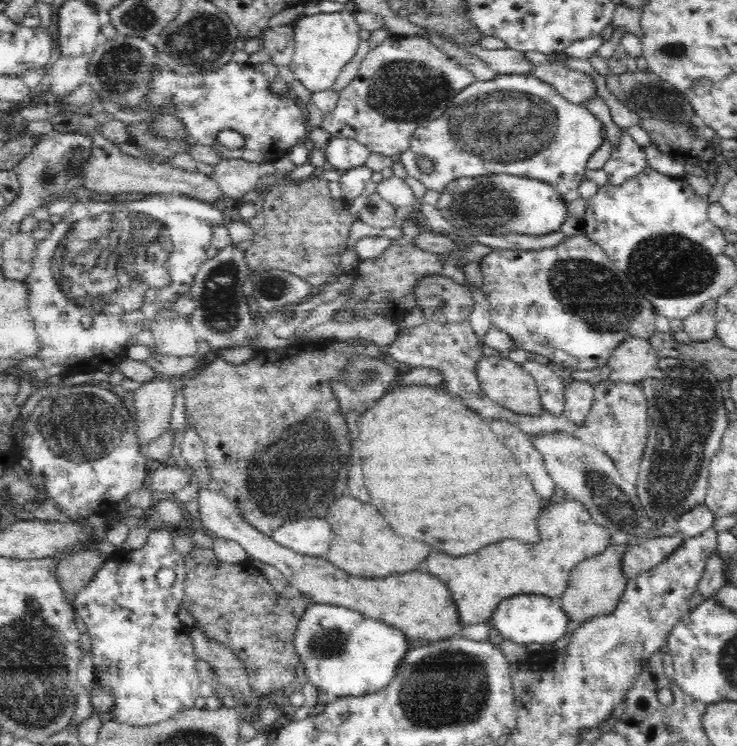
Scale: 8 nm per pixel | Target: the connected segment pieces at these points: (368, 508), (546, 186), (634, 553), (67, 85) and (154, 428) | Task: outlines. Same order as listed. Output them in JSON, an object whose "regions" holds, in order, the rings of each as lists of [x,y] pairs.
{"regions":[[[[350,496],[336,498],[328,508],[326,521],[332,529],[332,544],[326,552],[326,558],[340,570],[350,576],[366,578],[384,578],[394,572],[410,572],[422,569],[424,560],[430,556],[430,546],[398,536],[387,520],[372,508],[372,504],[362,504]]],[[[485,175],[459,179],[446,186],[435,204],[461,234],[545,235],[560,230],[568,217],[567,201],[552,184],[522,176]]],[[[681,534],[673,536],[657,536],[653,539],[642,539],[636,546],[627,549],[622,559],[622,572],[628,578],[636,578],[642,572],[652,570],[662,564],[668,556],[674,554],[676,548],[682,546],[686,537]]],[[[88,55],[74,58],[61,56],[48,68],[51,75],[49,89],[59,97],[59,100],[64,101],[68,94],[82,86],[87,80]]],[[[162,376],[141,383],[134,391],[134,414],[141,447],[169,430],[177,386],[178,382],[174,378]]]]}

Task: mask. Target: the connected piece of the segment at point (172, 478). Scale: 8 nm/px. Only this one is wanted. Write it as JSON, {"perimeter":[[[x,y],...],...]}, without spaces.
{"perimeter":[[[179,460],[168,462],[150,472],[147,481],[147,488],[152,491],[166,492],[170,495],[177,490],[190,485],[194,477],[189,477],[185,473],[184,466]]]}

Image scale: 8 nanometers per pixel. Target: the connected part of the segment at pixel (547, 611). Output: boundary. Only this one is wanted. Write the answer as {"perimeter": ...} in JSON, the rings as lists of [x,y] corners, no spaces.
{"perimeter":[[[540,594],[514,595],[502,600],[492,613],[492,622],[504,640],[518,644],[552,643],[564,636],[570,622],[557,599]]]}

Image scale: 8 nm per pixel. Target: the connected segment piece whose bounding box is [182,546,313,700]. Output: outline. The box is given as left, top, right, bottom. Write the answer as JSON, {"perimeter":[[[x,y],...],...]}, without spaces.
{"perimeter":[[[194,546],[185,556],[185,565],[182,605],[192,614],[196,628],[229,646],[242,660],[255,696],[266,700],[286,696],[286,686],[301,663],[294,643],[298,622],[313,600],[304,594],[292,598],[278,595],[258,569],[250,573],[240,563],[219,562],[213,548]]]}

